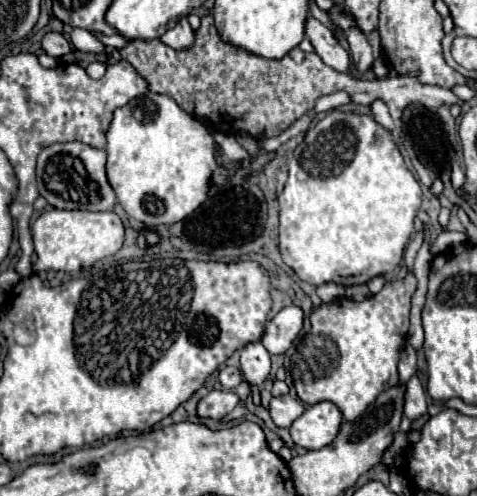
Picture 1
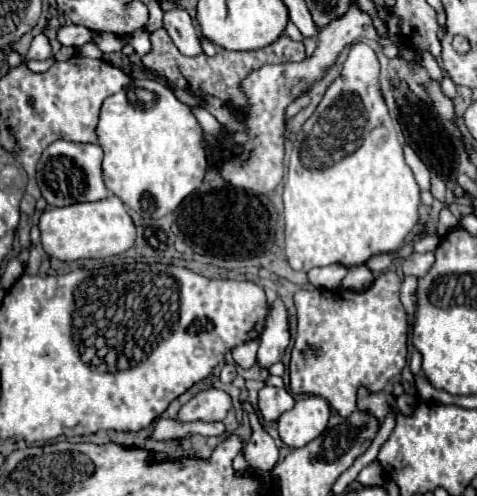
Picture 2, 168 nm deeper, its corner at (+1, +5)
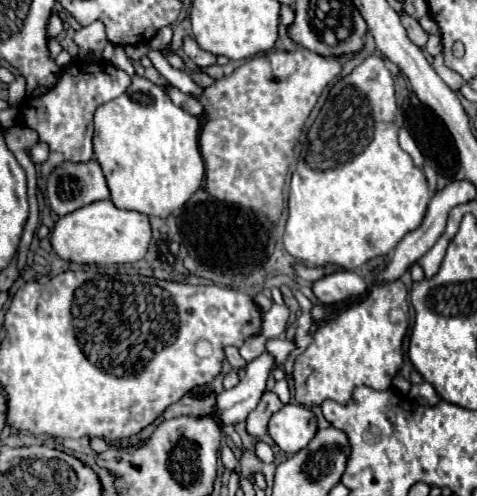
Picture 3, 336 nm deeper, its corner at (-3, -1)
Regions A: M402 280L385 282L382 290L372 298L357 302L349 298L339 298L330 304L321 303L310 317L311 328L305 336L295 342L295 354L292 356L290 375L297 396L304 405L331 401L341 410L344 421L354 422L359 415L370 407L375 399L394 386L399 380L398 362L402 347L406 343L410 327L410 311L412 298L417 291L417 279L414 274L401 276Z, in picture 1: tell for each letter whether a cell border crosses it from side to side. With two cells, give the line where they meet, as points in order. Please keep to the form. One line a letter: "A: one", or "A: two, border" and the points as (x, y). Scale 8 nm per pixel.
A: one

